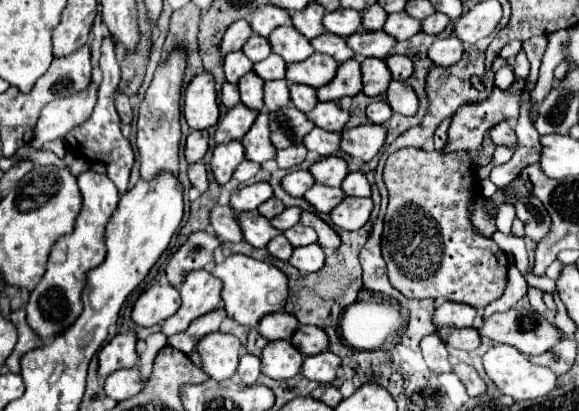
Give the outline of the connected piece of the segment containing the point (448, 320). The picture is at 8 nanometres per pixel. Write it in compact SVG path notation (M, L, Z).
M447 301L435 309L431 321L437 329L441 329L441 327L471 327L475 317L477 317L477 311L469 309L469 305Z

